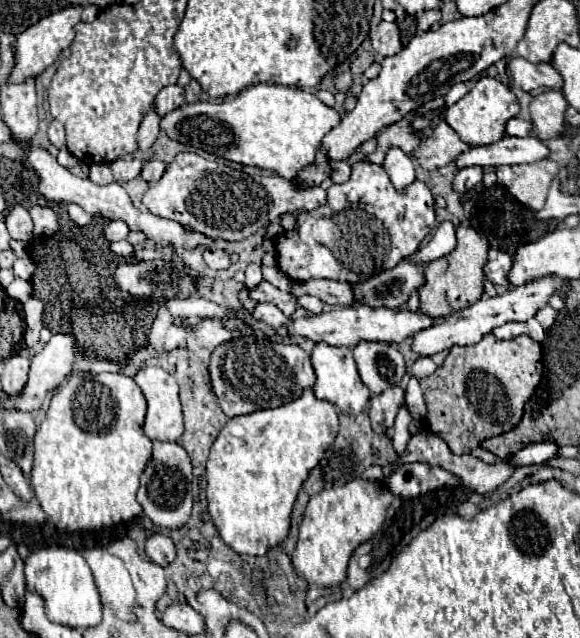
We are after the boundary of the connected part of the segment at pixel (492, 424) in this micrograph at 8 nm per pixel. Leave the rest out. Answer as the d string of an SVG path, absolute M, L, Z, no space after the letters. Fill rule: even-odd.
M493 333L485 335L477 345L471 347L451 347L449 355L431 377L421 379L421 389L425 395L427 417L423 419L423 429L439 435L455 455L469 453L485 439L511 431L523 417L523 405L533 395L543 375L541 363L541 345L529 335L519 335L513 339L497 339Z

